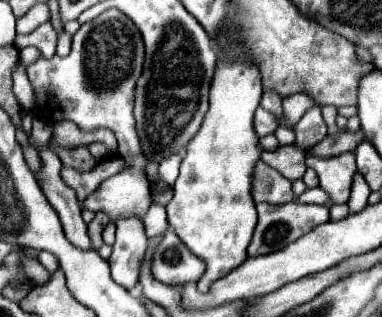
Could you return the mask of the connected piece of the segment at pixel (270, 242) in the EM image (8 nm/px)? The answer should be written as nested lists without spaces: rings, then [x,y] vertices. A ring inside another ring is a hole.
[[[291,201],[291,203],[285,203],[285,205],[259,203],[257,213],[259,213],[259,223],[255,227],[255,235],[251,239],[247,255],[263,255],[263,253],[277,251],[279,245],[293,243],[301,235],[315,229],[317,225],[329,221],[329,207],[325,207],[325,205],[301,205],[297,201]],[[289,229],[291,229],[291,233],[289,233]]]

